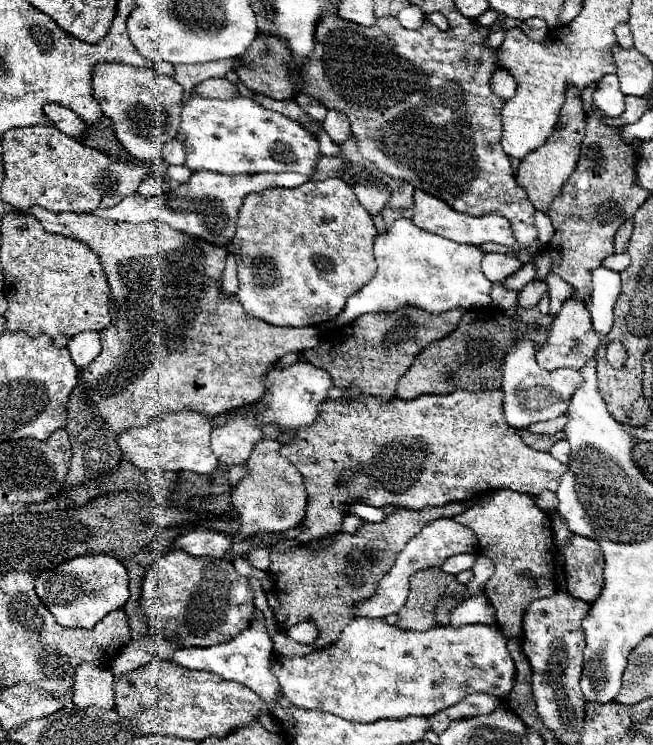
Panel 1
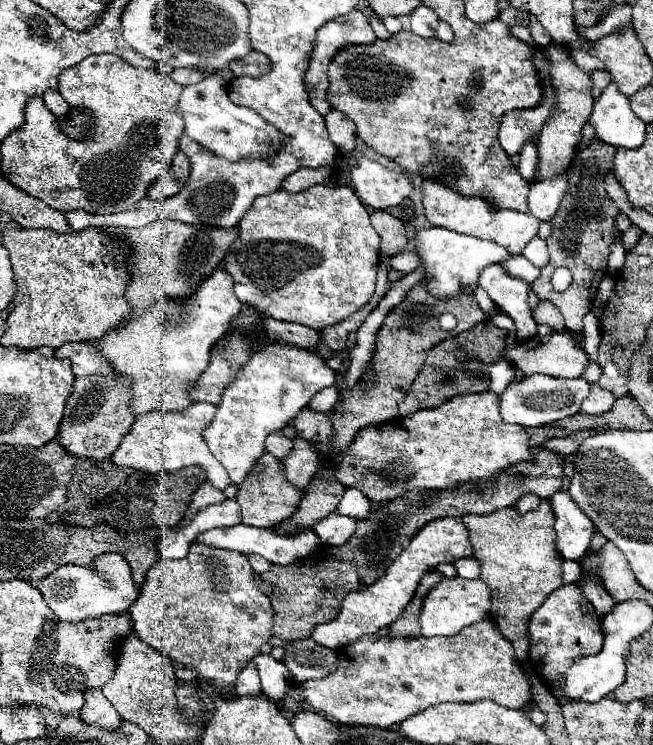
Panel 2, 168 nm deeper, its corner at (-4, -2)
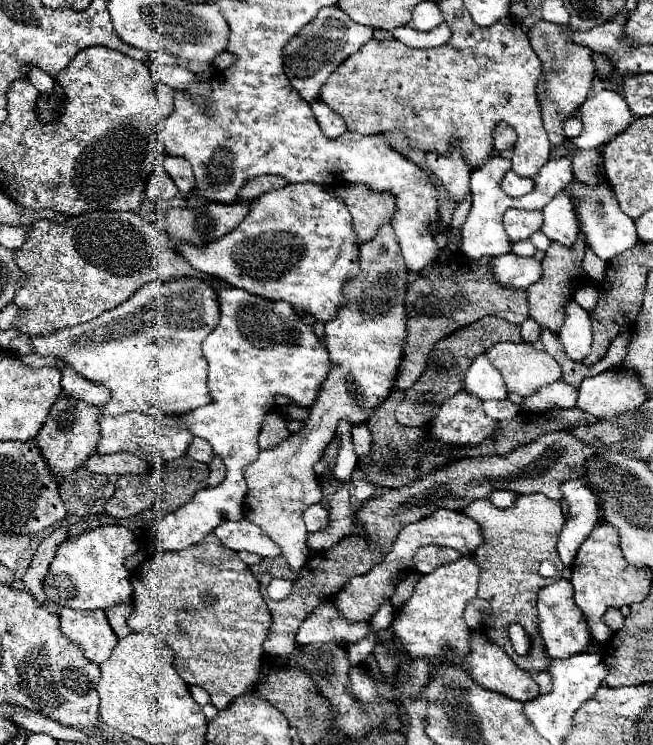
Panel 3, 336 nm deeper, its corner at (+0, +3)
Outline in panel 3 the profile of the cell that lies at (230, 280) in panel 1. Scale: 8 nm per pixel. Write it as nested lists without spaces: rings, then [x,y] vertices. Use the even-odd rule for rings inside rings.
[[[190,275],[190,277],[176,277],[164,283],[160,281],[146,283],[128,301],[114,307],[112,311],[106,311],[88,323],[68,327],[58,333],[50,333],[44,337],[30,337],[30,341],[38,355],[56,355],[64,359],[68,365],[72,365],[82,377],[108,385],[112,397],[102,407],[106,415],[120,415],[130,411],[140,411],[150,415],[156,413],[180,415],[212,401],[206,385],[208,361],[202,353],[202,341],[218,321],[220,321],[220,305],[212,281],[198,275]]]

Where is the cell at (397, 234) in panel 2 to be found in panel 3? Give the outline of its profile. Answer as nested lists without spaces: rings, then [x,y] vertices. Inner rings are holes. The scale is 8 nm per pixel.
[[[390,223],[382,225],[374,239],[360,245],[360,269],[358,277],[346,287],[346,305],[338,311],[334,321],[324,325],[332,371],[322,383],[322,393],[312,405],[306,425],[274,449],[260,451],[258,459],[244,471],[248,485],[244,517],[262,527],[262,531],[278,543],[294,571],[306,563],[310,553],[302,515],[310,505],[320,503],[324,497],[314,465],[334,437],[340,419],[348,419],[352,425],[364,423],[364,417],[368,419],[370,411],[390,395],[406,339],[404,293],[408,271]]]

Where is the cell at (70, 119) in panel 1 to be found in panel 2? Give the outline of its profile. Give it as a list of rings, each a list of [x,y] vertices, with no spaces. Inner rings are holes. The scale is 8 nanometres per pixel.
[[[46,90],[46,94],[44,94],[42,98],[44,98],[44,104],[48,106],[48,110],[54,112],[54,116],[58,116],[58,118],[64,118],[64,116],[66,116],[68,104],[66,104],[66,100],[60,96],[58,90]]]

